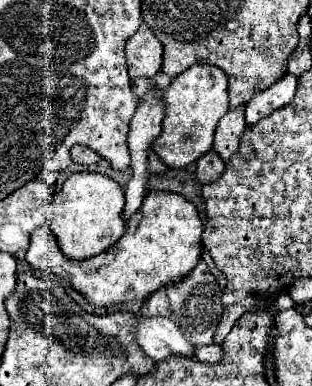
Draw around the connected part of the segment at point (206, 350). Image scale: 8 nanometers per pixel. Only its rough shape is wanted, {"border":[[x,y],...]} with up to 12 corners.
{"border":[[197,346],[195,356],[201,362],[217,362],[221,346]]}

